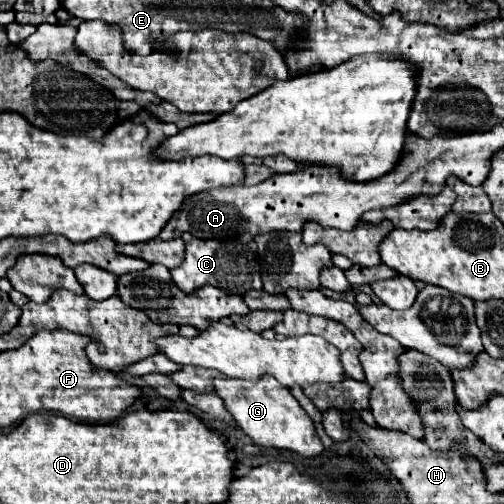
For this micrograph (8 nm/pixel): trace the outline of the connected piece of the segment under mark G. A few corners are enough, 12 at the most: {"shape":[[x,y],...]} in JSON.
{"shape":[[216,377],[214,393],[256,445],[312,457],[312,419],[274,377]]}

